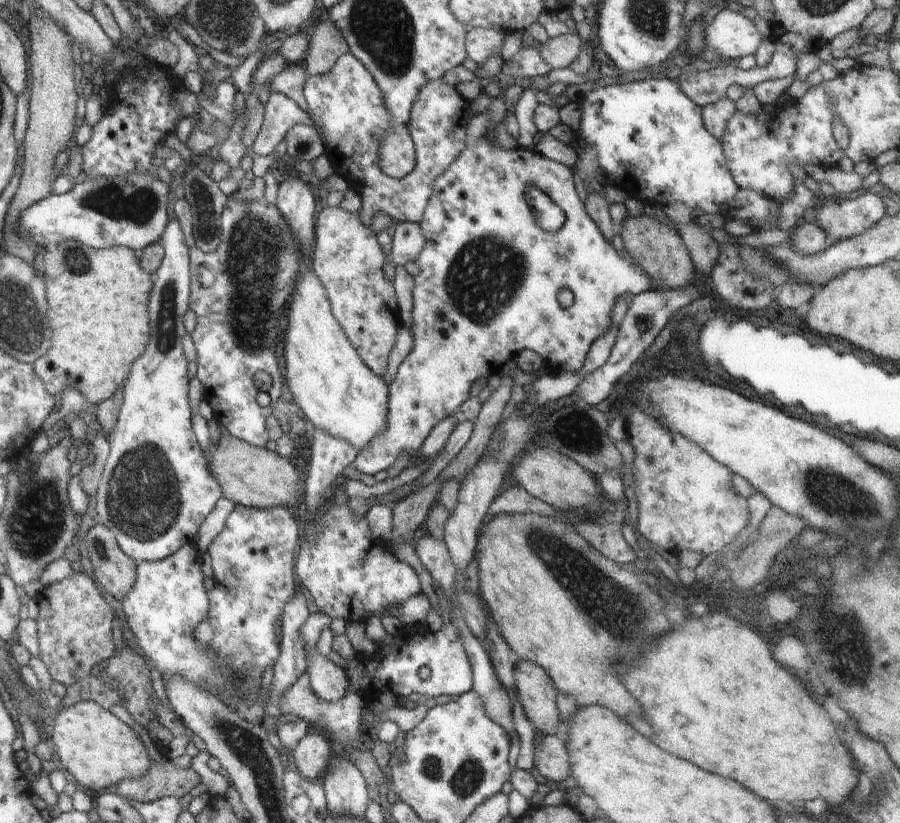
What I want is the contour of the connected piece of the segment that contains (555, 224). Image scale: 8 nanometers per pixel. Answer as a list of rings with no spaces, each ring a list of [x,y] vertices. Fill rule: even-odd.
[[[529,187],[525,194],[536,222],[548,233],[555,233],[565,221],[565,212],[538,188]]]

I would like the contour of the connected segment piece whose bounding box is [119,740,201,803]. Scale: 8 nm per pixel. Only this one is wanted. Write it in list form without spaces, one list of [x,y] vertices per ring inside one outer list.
[[[153,740],[161,754],[167,759],[158,764],[153,762],[149,772],[142,778],[129,779],[119,783],[119,794],[126,799],[137,800],[139,803],[149,803],[164,797],[179,799],[197,787],[201,781],[194,769],[177,767],[168,758],[167,746]]]

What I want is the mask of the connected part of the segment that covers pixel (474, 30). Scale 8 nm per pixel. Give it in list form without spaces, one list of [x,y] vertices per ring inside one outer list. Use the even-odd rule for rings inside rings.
[[[471,27],[466,33],[465,47],[470,60],[482,65],[494,54],[500,53],[505,34],[484,27]]]

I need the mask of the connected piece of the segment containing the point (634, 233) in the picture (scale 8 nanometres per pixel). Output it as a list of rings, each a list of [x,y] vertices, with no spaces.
[[[650,210],[637,217],[628,215],[620,223],[619,228],[624,250],[634,257],[635,263],[645,274],[651,276],[654,290],[684,288],[686,283],[692,283],[695,266],[684,239],[674,229],[660,223],[651,215]]]

